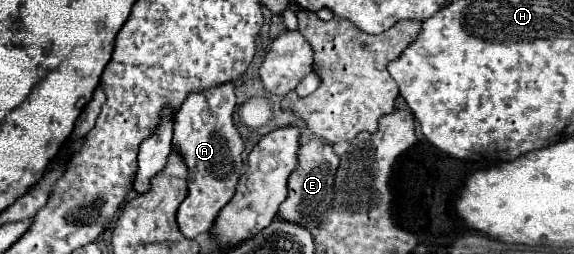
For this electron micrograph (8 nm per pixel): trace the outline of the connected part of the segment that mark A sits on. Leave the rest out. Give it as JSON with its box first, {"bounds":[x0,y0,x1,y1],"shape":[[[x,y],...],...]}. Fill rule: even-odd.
{"bounds":[173,85,243,237],"shape":[[[219,85],[203,93],[191,93],[177,113],[173,127],[173,149],[179,153],[189,169],[187,197],[177,209],[177,223],[185,237],[207,233],[219,211],[235,195],[235,185],[243,175],[243,141],[233,125],[235,93],[233,85]]]}

